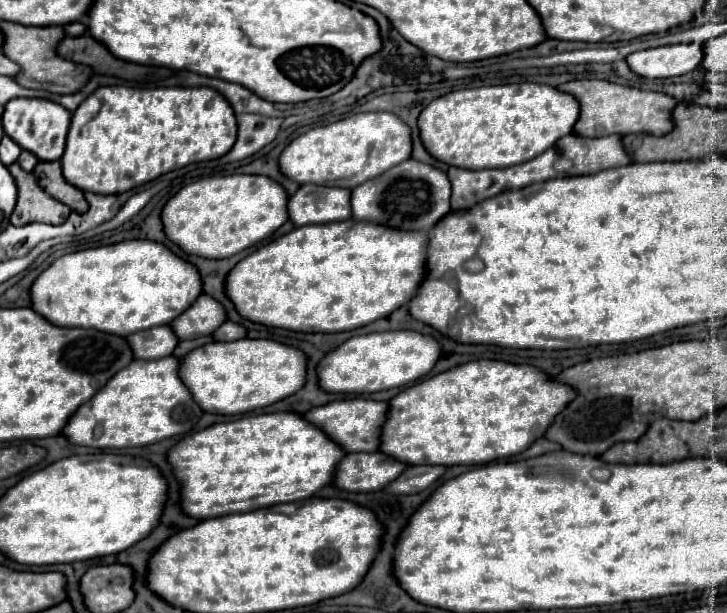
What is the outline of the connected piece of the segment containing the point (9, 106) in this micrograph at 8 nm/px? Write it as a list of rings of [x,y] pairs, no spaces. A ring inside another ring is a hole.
[[[13,98],[5,104],[3,130],[23,150],[33,152],[39,160],[59,160],[65,150],[65,138],[71,122],[71,112],[45,98]]]

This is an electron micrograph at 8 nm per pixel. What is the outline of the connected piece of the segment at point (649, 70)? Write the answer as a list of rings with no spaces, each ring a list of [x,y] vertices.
[[[675,44],[633,52],[627,56],[629,68],[643,78],[681,76],[699,66],[703,60],[701,44]]]

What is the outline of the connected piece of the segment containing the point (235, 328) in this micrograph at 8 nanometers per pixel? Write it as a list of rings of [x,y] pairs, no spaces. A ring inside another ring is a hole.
[[[225,322],[223,326],[219,326],[219,330],[215,330],[215,334],[211,334],[211,338],[217,342],[217,340],[239,340],[245,336],[245,328],[235,324],[235,322]]]

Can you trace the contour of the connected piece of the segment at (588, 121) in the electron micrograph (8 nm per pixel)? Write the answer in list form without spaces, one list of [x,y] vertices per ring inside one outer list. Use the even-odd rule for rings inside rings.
[[[573,80],[567,84],[557,86],[557,90],[567,92],[579,100],[581,112],[579,120],[573,126],[573,132],[585,138],[597,138],[597,136],[611,136],[611,134],[635,134],[635,132],[647,132],[653,136],[663,136],[671,130],[671,110],[675,108],[677,100],[659,94],[659,92],[645,92],[629,86],[611,84],[605,80]]]

